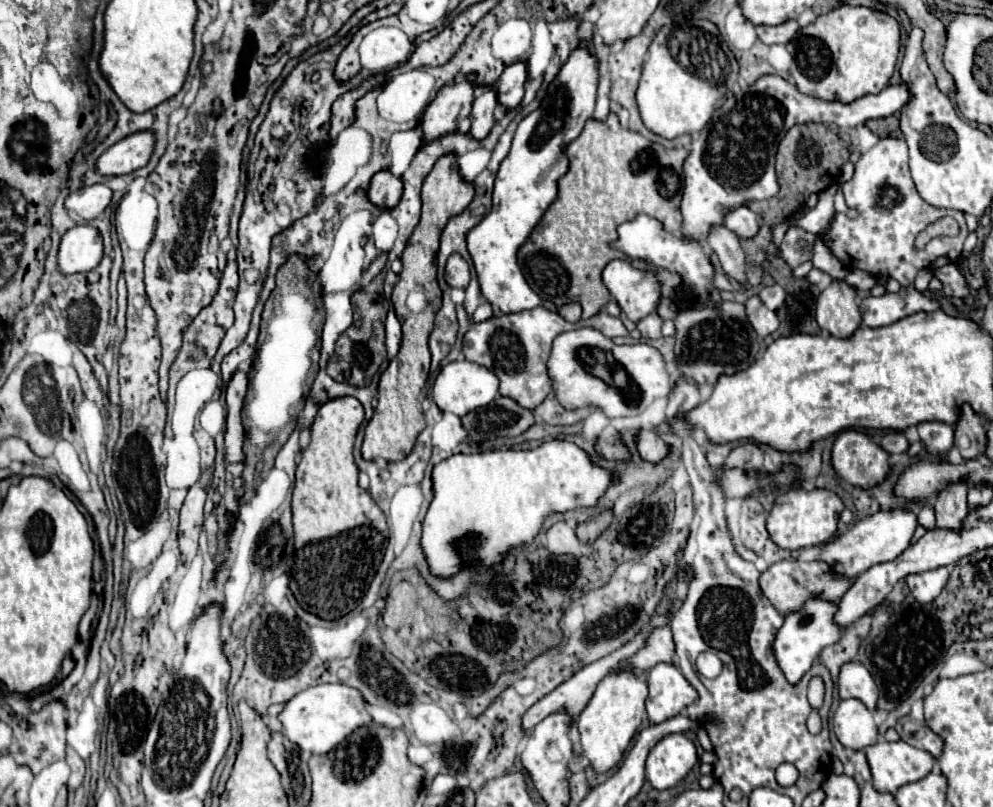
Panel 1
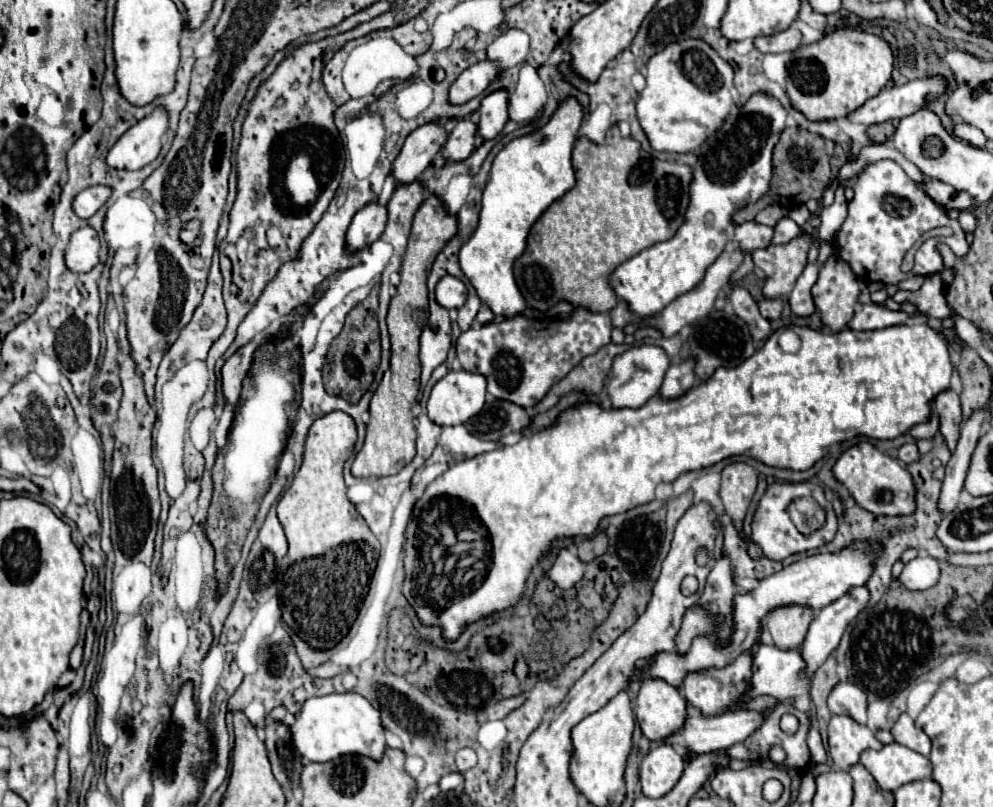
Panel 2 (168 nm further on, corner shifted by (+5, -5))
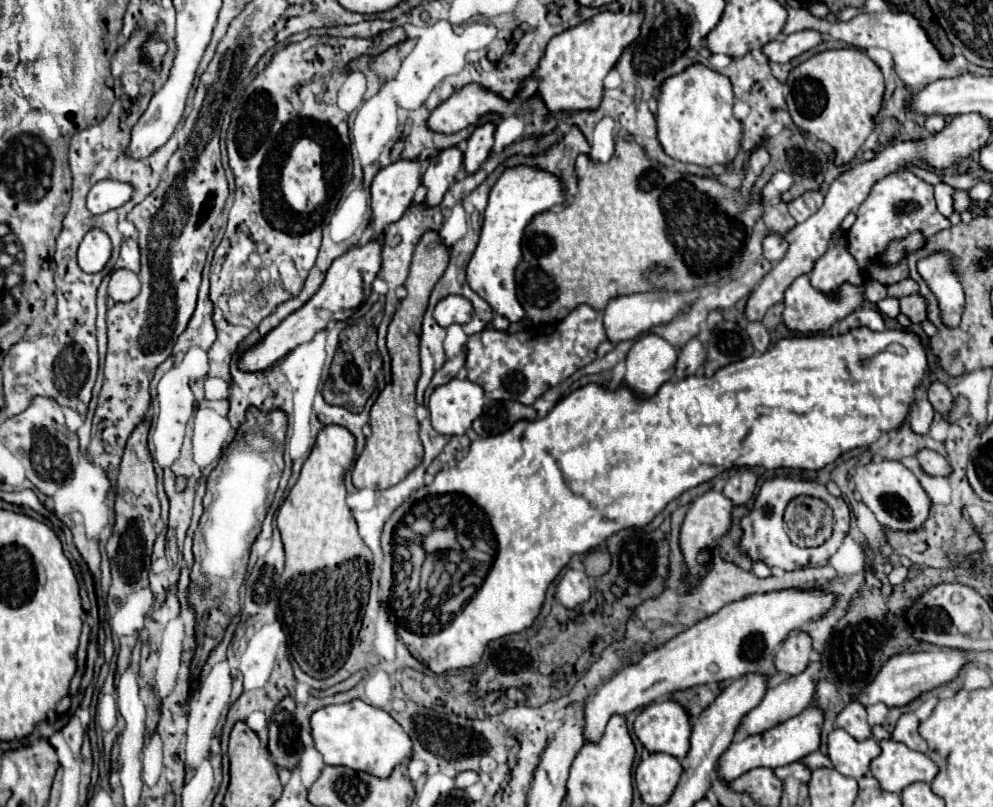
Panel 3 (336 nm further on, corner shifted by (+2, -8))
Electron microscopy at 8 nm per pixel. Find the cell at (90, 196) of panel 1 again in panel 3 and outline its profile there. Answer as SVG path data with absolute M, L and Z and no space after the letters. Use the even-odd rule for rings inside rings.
M100 180L88 192L88 210L92 214L104 214L120 208L132 198L132 192L132 184L124 184L120 180Z

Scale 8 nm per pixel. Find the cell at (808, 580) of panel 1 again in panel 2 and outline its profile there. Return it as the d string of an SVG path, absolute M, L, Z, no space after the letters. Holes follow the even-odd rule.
M785 605L785 609L773 609L773 613L765 617L765 627L771 631L777 647L799 649L813 617L815 611L805 609L805 605Z

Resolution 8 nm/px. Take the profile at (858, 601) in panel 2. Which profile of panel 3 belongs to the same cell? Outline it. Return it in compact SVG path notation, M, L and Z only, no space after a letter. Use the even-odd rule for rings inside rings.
M812 662L806 672L790 676L778 686L770 686L762 702L744 716L742 728L748 734L760 734L792 716L798 716L810 702L814 694L814 682L810 676L820 670L820 662Z

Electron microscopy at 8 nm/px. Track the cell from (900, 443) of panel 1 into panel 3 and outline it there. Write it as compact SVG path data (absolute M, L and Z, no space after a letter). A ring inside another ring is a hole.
M922 450L922 452L918 452L916 458L918 458L922 470L932 474L932 476L948 476L948 474L952 474L952 466L948 464L948 460L942 454L934 452L934 450Z

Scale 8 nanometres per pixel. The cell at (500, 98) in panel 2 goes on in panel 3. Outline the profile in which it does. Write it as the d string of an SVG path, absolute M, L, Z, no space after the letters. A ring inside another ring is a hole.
M484 124L474 130L474 134L468 138L468 148L464 152L464 170L466 174L472 174L480 170L484 160L488 158L488 152L494 144L494 124Z

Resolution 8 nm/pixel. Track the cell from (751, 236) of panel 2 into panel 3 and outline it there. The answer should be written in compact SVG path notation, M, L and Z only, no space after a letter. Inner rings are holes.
M766 236L764 238L764 258L770 262L778 262L784 258L788 250L788 242L782 236Z

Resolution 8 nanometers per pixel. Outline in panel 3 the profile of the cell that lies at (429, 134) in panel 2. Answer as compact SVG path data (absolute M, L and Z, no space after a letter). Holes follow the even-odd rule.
M398 160L386 168L380 168L380 172L374 176L372 186L370 186L370 208L372 208L372 238L380 240L384 230L402 218L402 214L410 208L414 192L420 186L420 172L422 172L422 162L418 160Z

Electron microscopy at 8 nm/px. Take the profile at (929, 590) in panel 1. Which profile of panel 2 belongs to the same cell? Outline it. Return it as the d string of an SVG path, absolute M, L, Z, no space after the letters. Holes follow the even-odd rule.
M917 557L909 561L899 575L901 585L905 585L909 591L925 591L931 589L941 577L939 561L933 557Z

